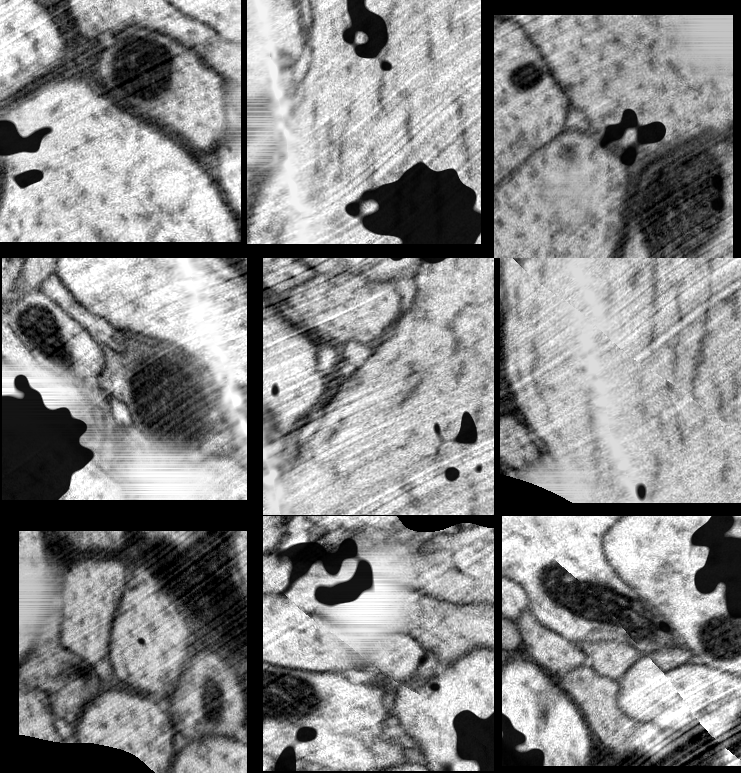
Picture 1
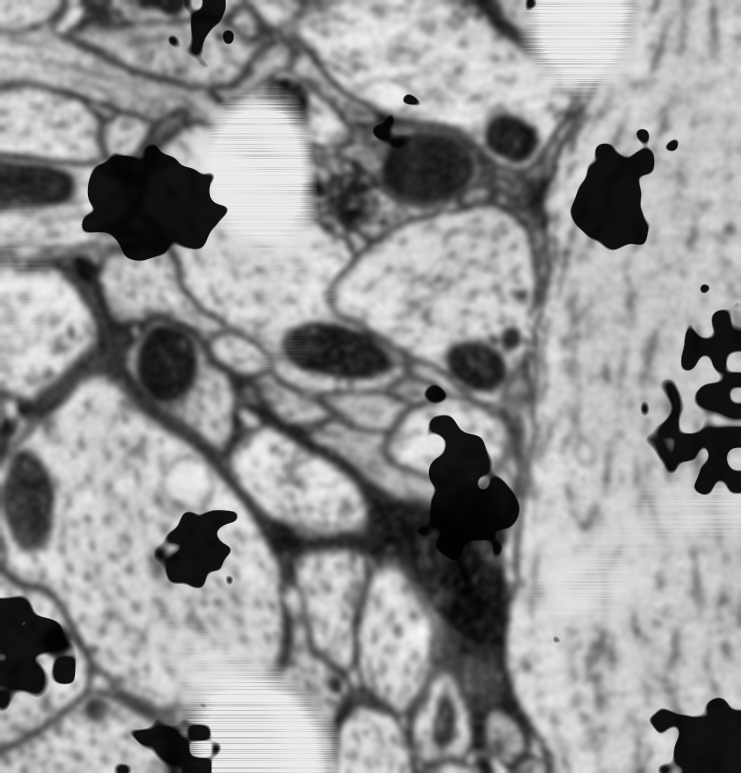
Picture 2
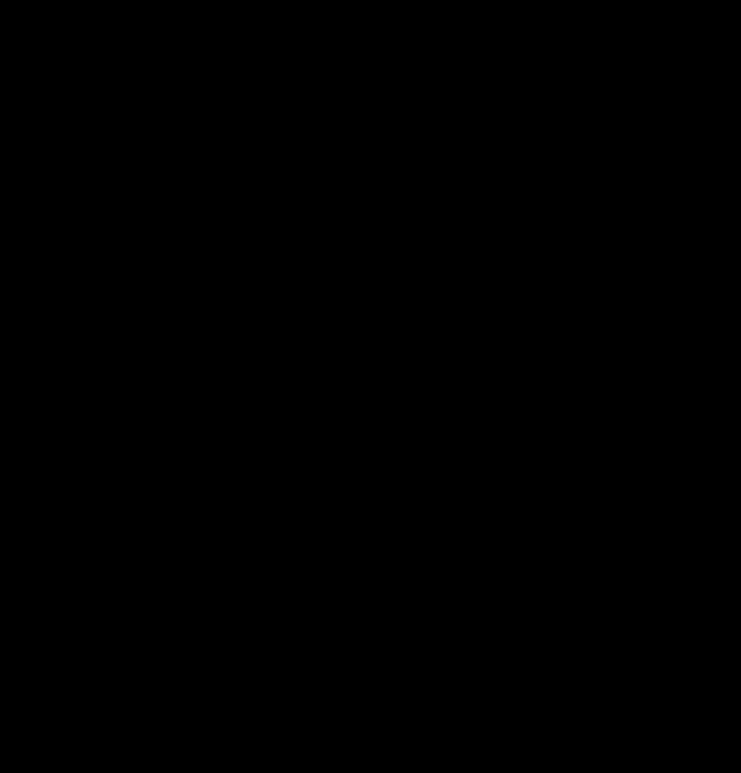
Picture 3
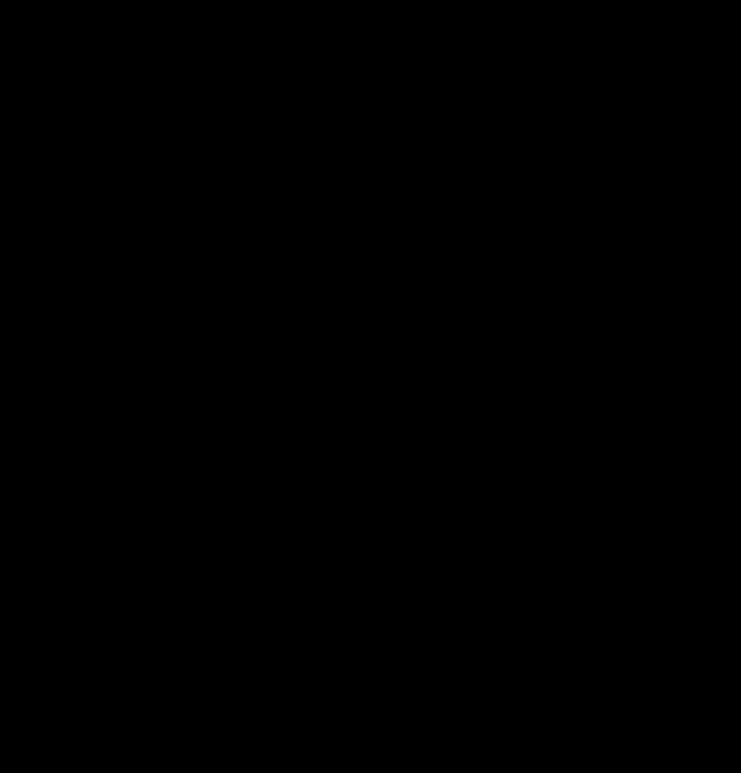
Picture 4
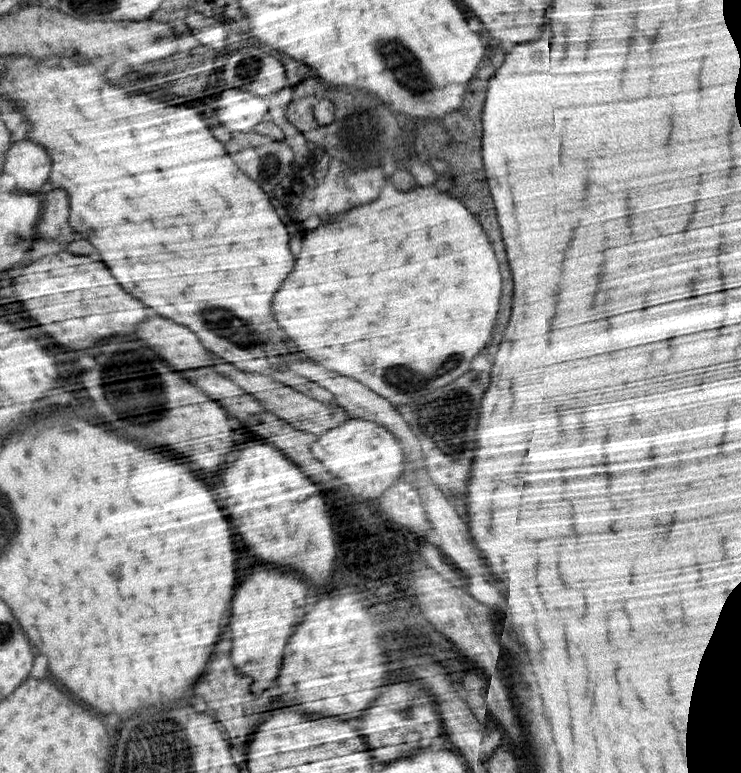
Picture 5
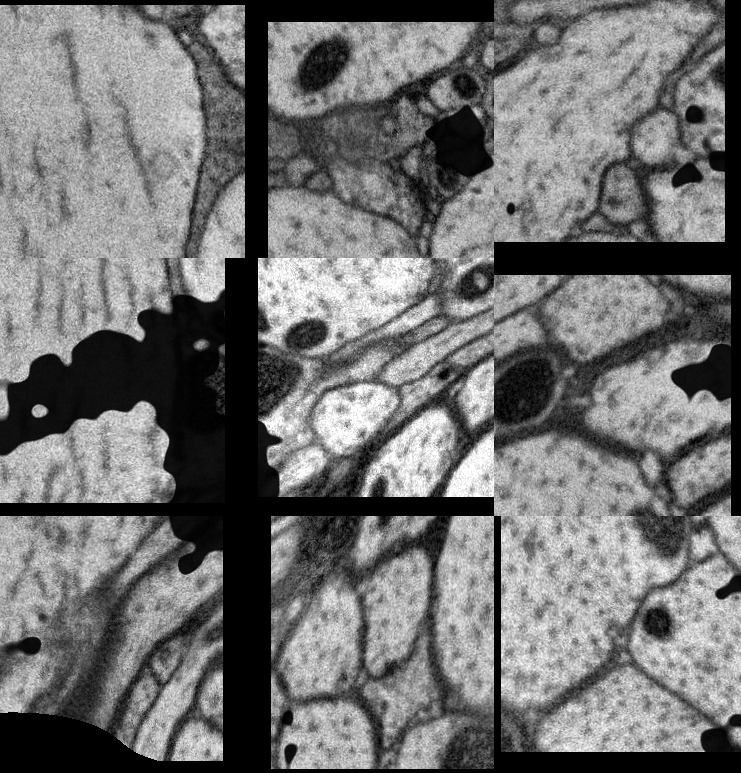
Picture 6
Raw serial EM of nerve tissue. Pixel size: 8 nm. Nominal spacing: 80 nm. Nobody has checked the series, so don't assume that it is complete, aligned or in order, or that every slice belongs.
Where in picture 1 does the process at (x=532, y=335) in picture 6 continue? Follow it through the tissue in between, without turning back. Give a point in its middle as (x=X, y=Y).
(x=226, y=59)

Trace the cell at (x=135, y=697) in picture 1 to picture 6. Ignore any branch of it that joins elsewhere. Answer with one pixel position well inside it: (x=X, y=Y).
(x=325, y=752)

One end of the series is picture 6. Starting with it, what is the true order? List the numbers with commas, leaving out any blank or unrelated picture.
6, 5, 2, 1

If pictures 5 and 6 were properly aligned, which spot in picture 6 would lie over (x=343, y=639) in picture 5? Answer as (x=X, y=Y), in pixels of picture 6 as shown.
(x=327, y=614)

